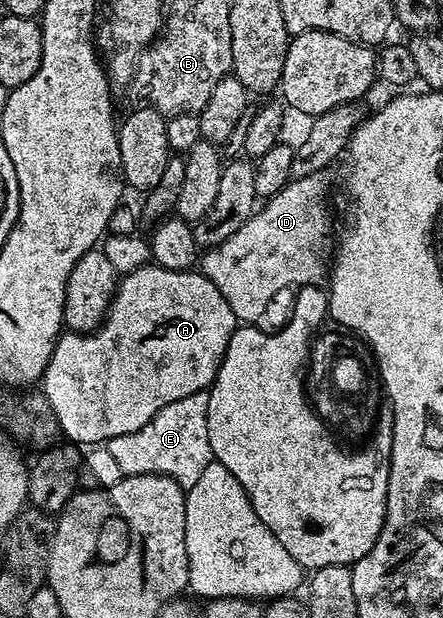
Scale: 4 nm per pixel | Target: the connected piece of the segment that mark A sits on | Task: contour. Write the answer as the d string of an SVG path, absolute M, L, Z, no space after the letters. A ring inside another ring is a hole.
M156 264L141 266L130 274L124 275L118 281L117 291L113 294L113 302L109 305L109 311L106 312L105 318L96 330L87 334L65 332L57 339L55 348L51 352L51 360L47 364L45 374L39 383L40 393L45 395L47 404L51 404L60 433L64 437L66 434L69 437L66 439L70 443L81 448L107 444L115 436L127 436L127 432L139 432L139 428L143 428L143 424L147 424L147 420L151 420L155 416L155 412L167 408L167 404L175 404L175 400L183 400L183 396L191 396L200 390L208 391L217 379L217 369L220 368L222 360L225 359L227 344L231 340L231 336L237 331L238 325L235 312L231 312L227 300L223 300L223 292L219 292L219 288L215 288L215 284L211 284L211 280L207 280L205 274L196 269L164 270L162 266Z

